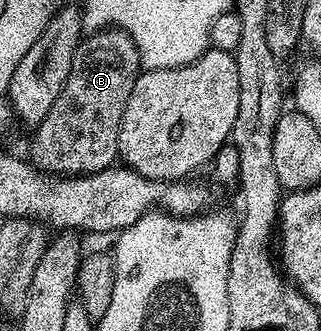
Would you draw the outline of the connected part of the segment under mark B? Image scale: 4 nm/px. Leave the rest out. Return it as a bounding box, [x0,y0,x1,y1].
[30,29,139,177]

